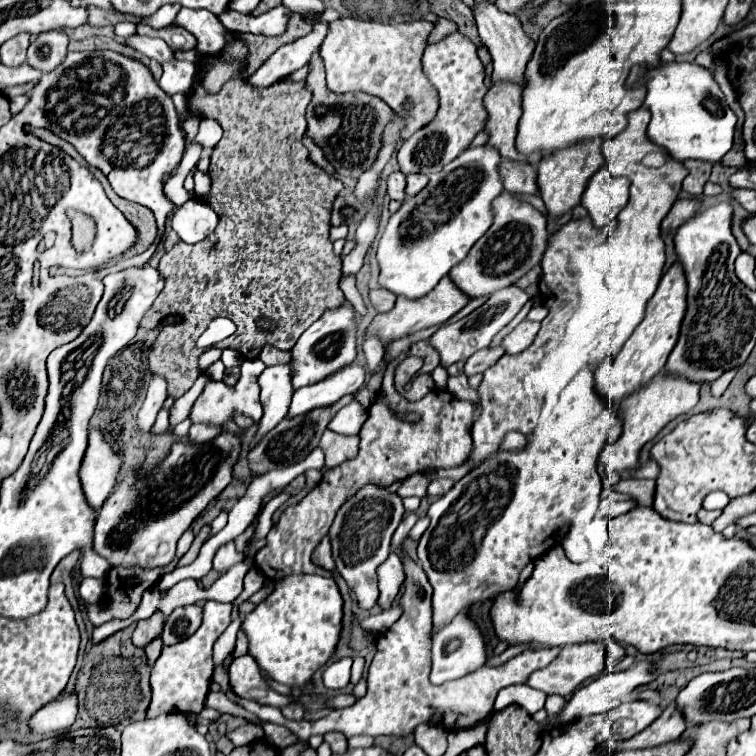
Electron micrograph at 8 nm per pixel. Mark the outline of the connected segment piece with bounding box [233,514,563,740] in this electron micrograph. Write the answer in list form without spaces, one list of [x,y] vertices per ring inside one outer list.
[[[407,514],[403,518],[403,522],[399,524],[399,528],[395,530],[393,536],[393,550],[401,556],[403,562],[403,570],[405,570],[405,592],[399,598],[399,608],[403,610],[401,618],[379,636],[377,640],[377,654],[369,666],[367,672],[367,694],[357,700],[353,706],[349,708],[341,708],[341,710],[333,710],[329,716],[319,718],[319,720],[303,720],[303,722],[293,722],[287,720],[279,708],[273,706],[263,706],[257,704],[253,700],[247,698],[239,698],[237,694],[233,694],[233,700],[245,708],[247,712],[255,714],[259,720],[263,722],[273,722],[273,724],[281,724],[287,726],[293,734],[297,734],[303,740],[309,740],[313,734],[327,734],[327,732],[343,732],[347,738],[357,736],[357,734],[365,734],[365,736],[383,736],[383,734],[393,734],[393,736],[405,736],[409,732],[413,732],[413,728],[421,722],[427,722],[431,718],[433,712],[441,712],[443,714],[443,724],[445,730],[457,730],[457,728],[471,728],[477,722],[477,714],[479,714],[479,722],[483,722],[491,712],[493,712],[493,700],[497,696],[497,692],[505,686],[511,684],[523,684],[525,678],[533,672],[539,670],[543,666],[547,666],[549,662],[553,662],[559,652],[563,648],[533,648],[533,652],[525,650],[519,656],[511,658],[509,662],[497,666],[497,668],[489,668],[483,666],[459,680],[451,680],[445,686],[433,686],[429,682],[429,670],[431,670],[431,640],[429,640],[429,632],[431,632],[431,584],[427,580],[427,574],[423,572],[421,564],[417,560],[413,560],[403,544],[409,538],[411,528],[415,526],[415,522],[419,520],[417,514]]]

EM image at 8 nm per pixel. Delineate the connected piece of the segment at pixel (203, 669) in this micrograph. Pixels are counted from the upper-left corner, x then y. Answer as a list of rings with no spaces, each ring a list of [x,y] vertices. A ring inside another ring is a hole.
[[[207,602],[203,608],[203,624],[201,628],[189,636],[187,640],[165,646],[157,662],[153,664],[151,670],[151,688],[153,688],[153,698],[151,698],[151,708],[147,710],[149,718],[157,718],[159,714],[173,714],[173,712],[201,712],[205,706],[205,696],[211,684],[213,676],[213,660],[211,660],[211,648],[213,642],[225,632],[225,628],[231,622],[231,604],[221,604],[221,602]]]

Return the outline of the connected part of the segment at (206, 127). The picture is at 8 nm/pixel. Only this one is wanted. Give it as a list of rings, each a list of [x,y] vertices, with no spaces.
[[[201,120],[197,142],[201,142],[203,148],[213,148],[221,140],[221,134],[223,134],[223,128],[217,124],[217,120]]]

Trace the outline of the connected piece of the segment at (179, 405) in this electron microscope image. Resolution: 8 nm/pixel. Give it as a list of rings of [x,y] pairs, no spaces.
[[[201,374],[201,378],[191,386],[191,390],[187,394],[183,394],[183,398],[175,400],[173,408],[169,410],[169,424],[171,424],[171,428],[175,428],[179,422],[183,422],[189,416],[189,410],[191,410],[193,402],[197,400],[197,396],[201,394],[205,382],[207,382],[207,376]]]

